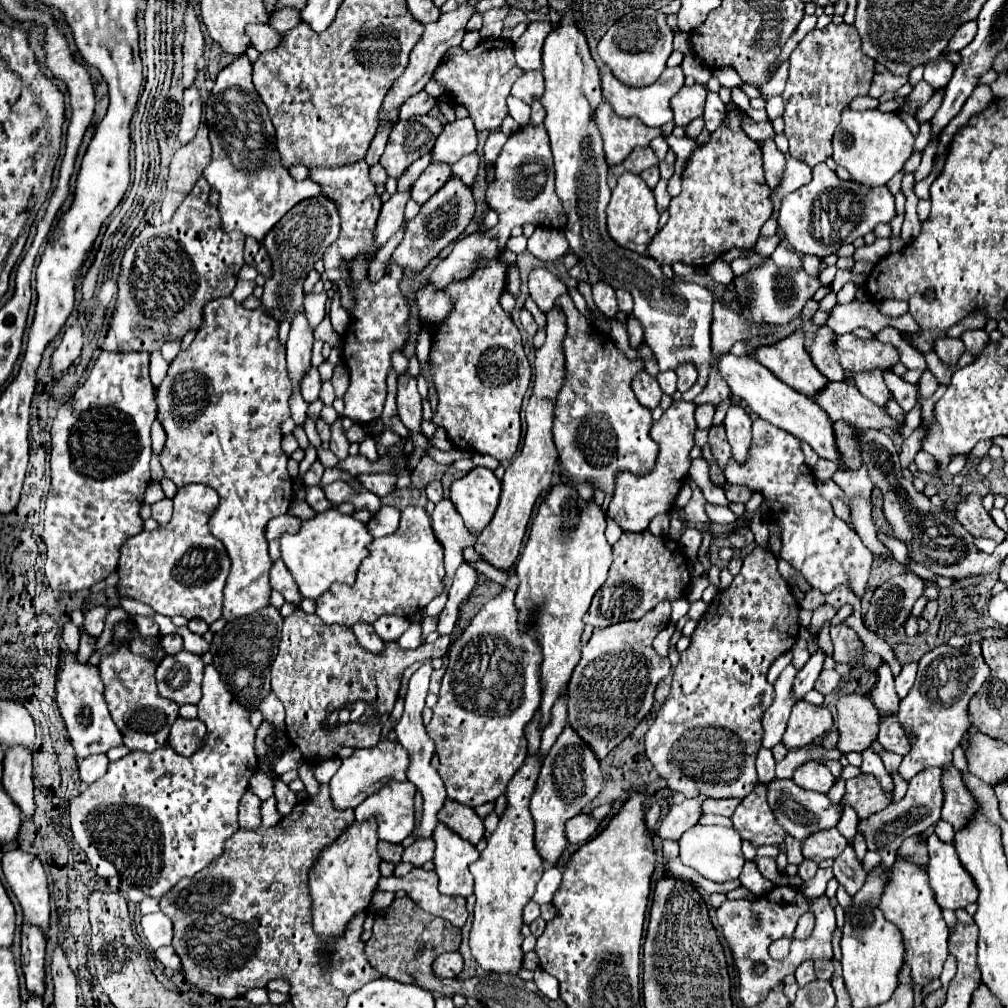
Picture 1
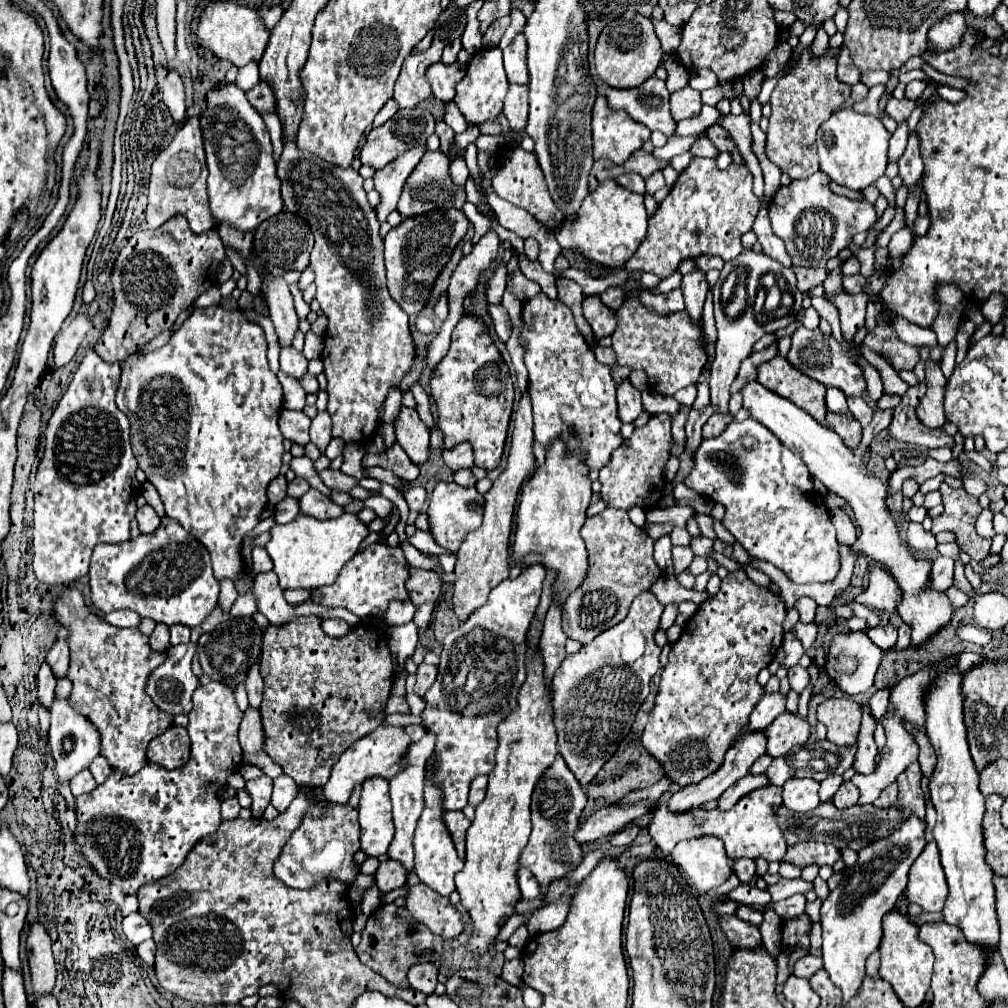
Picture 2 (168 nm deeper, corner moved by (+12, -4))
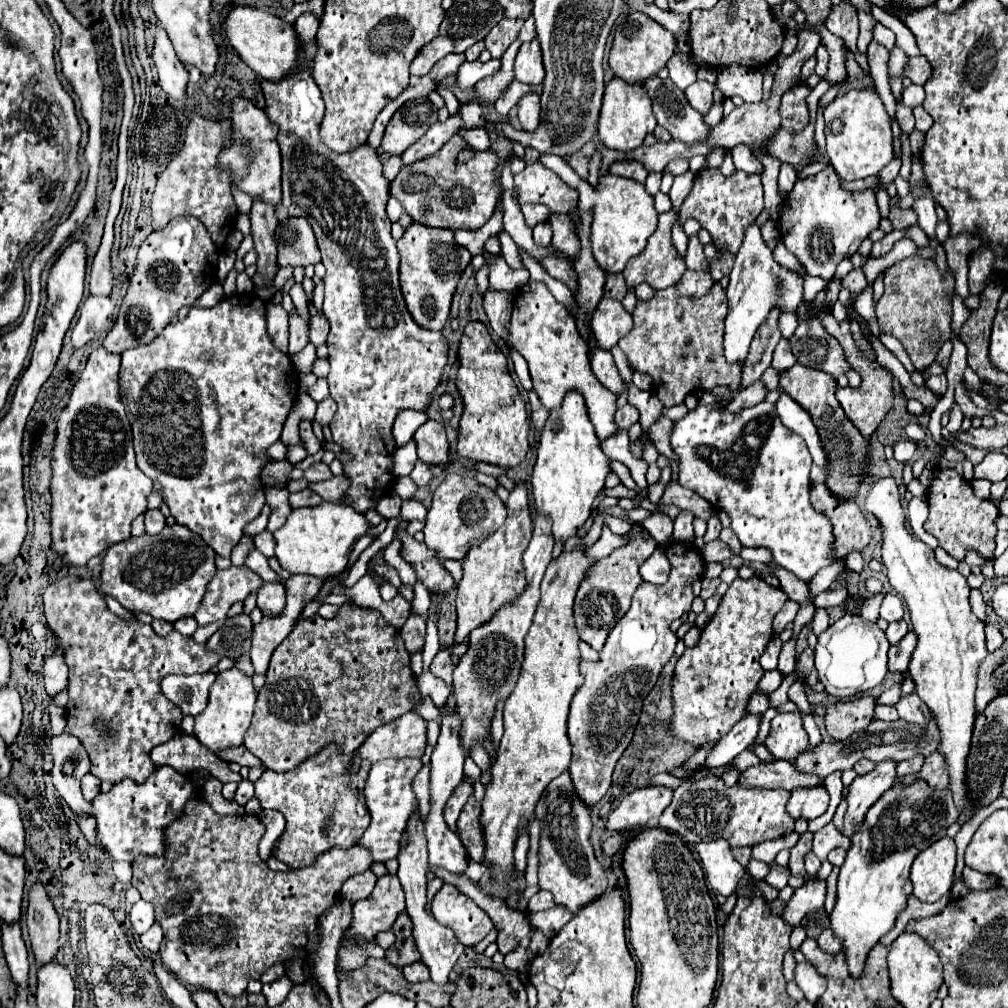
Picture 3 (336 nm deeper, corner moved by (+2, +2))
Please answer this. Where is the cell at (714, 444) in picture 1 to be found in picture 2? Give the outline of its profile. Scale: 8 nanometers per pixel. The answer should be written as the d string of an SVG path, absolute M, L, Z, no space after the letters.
M728 412L728 414L712 414L712 416L708 418L708 422L704 424L702 434L704 434L706 438L716 436L716 434L720 434L732 420L734 420L734 416L732 416L730 412Z

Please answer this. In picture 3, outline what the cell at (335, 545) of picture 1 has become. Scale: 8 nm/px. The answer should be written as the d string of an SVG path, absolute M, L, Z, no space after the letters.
M322 502L314 508L298 508L288 516L286 524L274 532L276 558L290 574L310 574L326 580L338 576L346 568L352 546L368 530L370 522L366 520L366 516L350 506Z

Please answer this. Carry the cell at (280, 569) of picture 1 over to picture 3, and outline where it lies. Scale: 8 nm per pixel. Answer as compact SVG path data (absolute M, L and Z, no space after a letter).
M272 580L272 582L264 582L258 590L258 608L264 612L264 614L270 614L270 616L276 616L278 612L282 612L282 608L286 606L286 590L284 590L284 584L278 582L278 580Z

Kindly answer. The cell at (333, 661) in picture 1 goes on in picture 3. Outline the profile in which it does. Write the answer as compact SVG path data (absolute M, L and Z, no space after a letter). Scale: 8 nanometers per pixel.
M342 604L338 616L334 616L332 620L326 620L318 614L314 614L312 618L304 618L298 620L298 624L294 626L294 632L290 632L290 636L286 636L286 640L274 650L274 656L270 660L270 668L266 672L266 684L262 686L262 690L258 692L258 700L256 700L256 710L254 710L254 718L250 724L250 730L244 736L244 746L258 756L266 768L274 770L274 772L290 772L294 770L298 764L302 764L304 760L308 760L310 756L316 756L318 752L322 752L328 744L336 744L342 748L344 754L354 752L366 738L368 734L372 734L378 726L388 724L392 720L396 720L398 716L402 716L404 712L408 712L416 702L420 700L418 688L416 688L416 676L410 670L410 654L404 648L404 640L400 636L400 630L396 630L394 626L390 626L382 614L378 610L372 608L360 608L356 604Z

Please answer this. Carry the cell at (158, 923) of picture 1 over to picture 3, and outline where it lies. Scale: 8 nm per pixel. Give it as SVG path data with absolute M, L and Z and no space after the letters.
M140 900L132 906L130 910L130 922L132 922L132 928L138 932L138 934L144 934L146 930L152 928L154 924L154 908L150 902L146 900Z

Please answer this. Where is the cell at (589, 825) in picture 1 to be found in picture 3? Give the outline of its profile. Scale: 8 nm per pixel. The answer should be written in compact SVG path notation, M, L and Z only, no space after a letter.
M644 786L632 790L608 816L606 832L644 828L650 818L658 818L672 800L666 786Z

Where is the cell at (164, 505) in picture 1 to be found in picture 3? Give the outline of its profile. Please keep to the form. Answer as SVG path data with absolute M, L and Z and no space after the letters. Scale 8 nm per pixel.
M146 510L146 534L158 534L166 526L166 518L160 510Z

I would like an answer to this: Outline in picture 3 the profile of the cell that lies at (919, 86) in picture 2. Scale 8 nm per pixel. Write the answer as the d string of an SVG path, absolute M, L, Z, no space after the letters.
M912 84L912 86L906 88L904 94L902 94L902 102L904 102L906 106L910 106L910 108L920 106L922 100L924 100L924 88L918 86L918 84Z

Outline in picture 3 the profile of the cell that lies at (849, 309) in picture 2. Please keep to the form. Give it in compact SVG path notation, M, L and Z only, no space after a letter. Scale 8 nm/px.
M852 270L850 274L846 274L842 278L842 286L848 288L852 294L860 294L868 286L868 282L866 282L866 276L862 270Z

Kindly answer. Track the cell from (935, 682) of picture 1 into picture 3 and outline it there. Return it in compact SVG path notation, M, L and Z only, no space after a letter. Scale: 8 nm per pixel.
M888 758L884 762L880 762L872 772L864 774L864 776L856 776L856 780L850 784L850 792L848 792L848 812L846 812L846 832L844 836L852 836L854 834L854 826L856 822L862 822L866 812L870 810L870 806L878 800L878 796L882 796L896 778L896 760Z

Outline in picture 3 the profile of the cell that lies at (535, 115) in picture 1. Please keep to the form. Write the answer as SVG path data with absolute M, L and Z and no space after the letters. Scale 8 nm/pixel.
M540 154L540 162L554 170L570 188L578 190L580 194L580 204L578 212L590 212L592 214L592 224L590 224L590 248L600 264L602 270L606 272L622 272L624 266L628 264L630 258L638 256L646 248L646 240L654 234L656 222L658 222L658 212L654 210L654 196L650 196L644 188L644 184L638 184L634 180L618 178L612 174L606 174L598 180L596 186L588 184L582 180L560 156L552 154Z

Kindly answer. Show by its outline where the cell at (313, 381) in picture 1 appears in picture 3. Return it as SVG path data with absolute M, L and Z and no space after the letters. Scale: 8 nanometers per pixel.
M294 314L290 316L290 354L298 354L308 344L308 328L306 322Z

